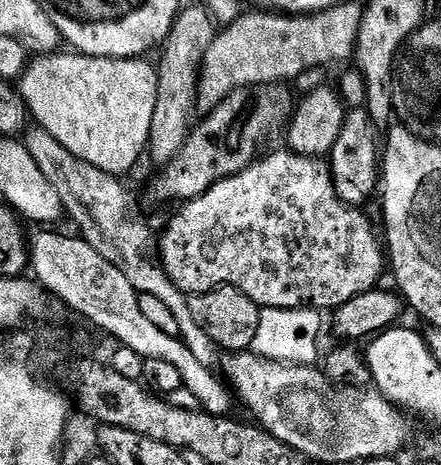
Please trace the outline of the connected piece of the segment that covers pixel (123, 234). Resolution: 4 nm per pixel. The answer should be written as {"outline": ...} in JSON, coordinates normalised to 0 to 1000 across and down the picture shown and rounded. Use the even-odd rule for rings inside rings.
{"outline":[[[66,273],[52,286],[50,303],[134,417],[152,467],[181,490],[177,499],[186,514],[211,529],[240,563],[265,572],[313,632],[351,637],[385,665],[404,692],[408,727],[435,757],[435,723],[426,723],[426,705],[435,705],[435,714],[463,712],[449,692],[440,690],[440,680],[431,671],[429,639],[395,615],[390,600],[374,589],[370,574],[351,557],[345,561],[331,555],[336,531],[342,525],[347,531],[349,525],[347,516],[342,520],[345,499],[327,475],[306,477],[308,447],[283,404],[272,400],[263,406],[254,398],[261,396],[254,378],[209,357],[204,348],[159,331],[159,323],[150,323],[150,314],[132,305],[132,297],[113,297],[102,275]],[[218,465],[229,465],[245,490],[224,490],[227,473]],[[336,602],[354,602],[354,611],[372,611],[372,619],[354,619],[354,628],[345,630],[345,619],[336,619]]]}

